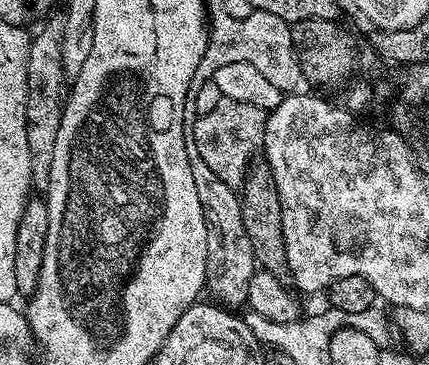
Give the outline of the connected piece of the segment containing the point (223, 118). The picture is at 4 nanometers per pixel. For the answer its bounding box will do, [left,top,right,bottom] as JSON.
[195,98,267,189]

